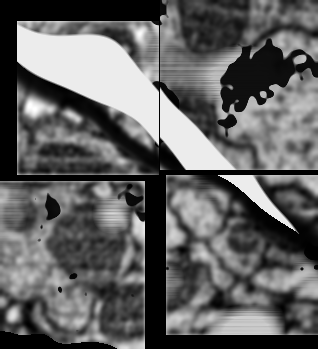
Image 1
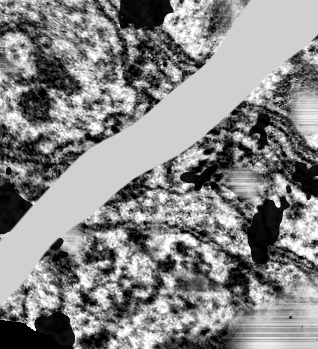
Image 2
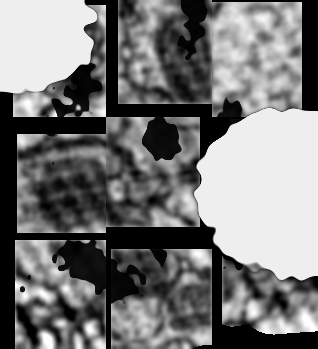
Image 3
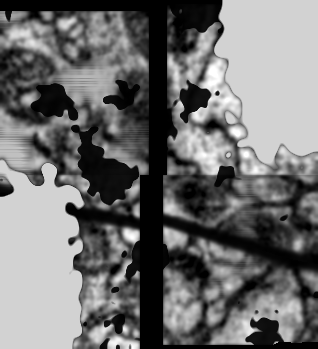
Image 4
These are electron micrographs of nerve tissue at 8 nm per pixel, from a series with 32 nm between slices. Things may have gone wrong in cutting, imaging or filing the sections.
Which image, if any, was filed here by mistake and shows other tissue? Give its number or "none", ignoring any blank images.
2

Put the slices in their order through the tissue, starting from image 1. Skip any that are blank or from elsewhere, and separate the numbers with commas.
1, 3, 4

